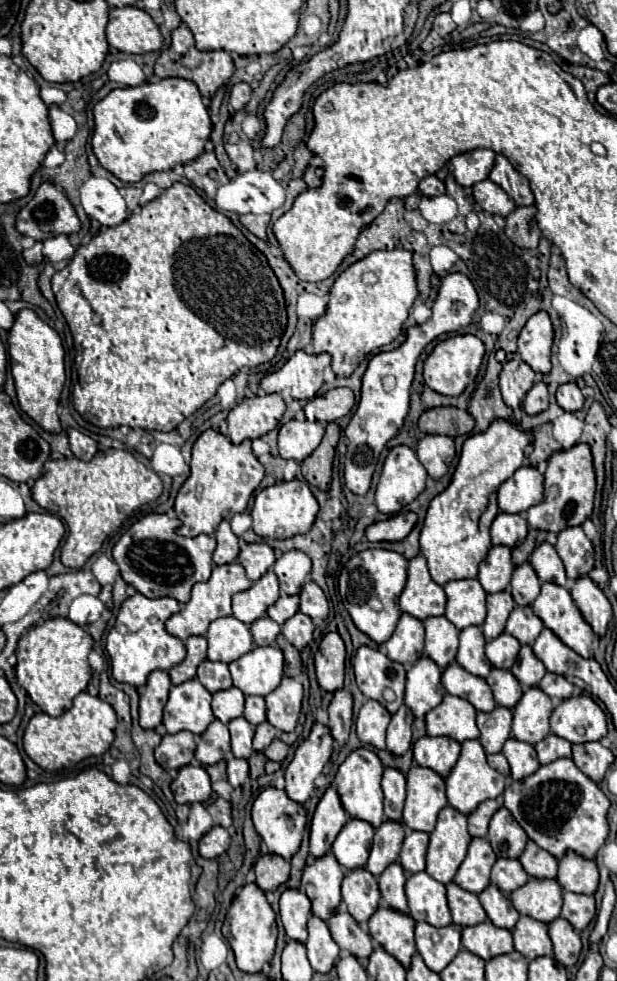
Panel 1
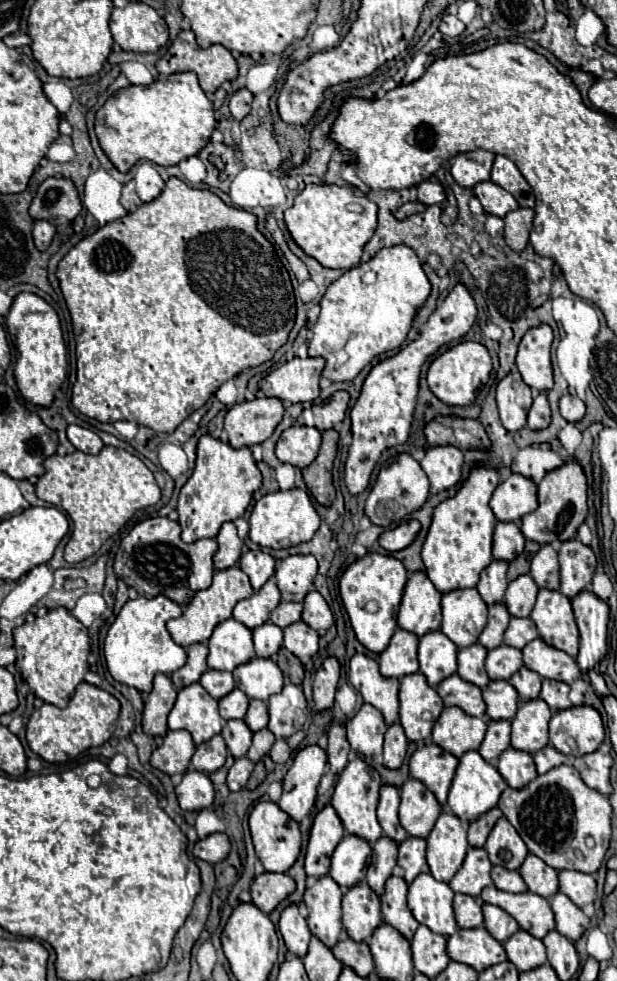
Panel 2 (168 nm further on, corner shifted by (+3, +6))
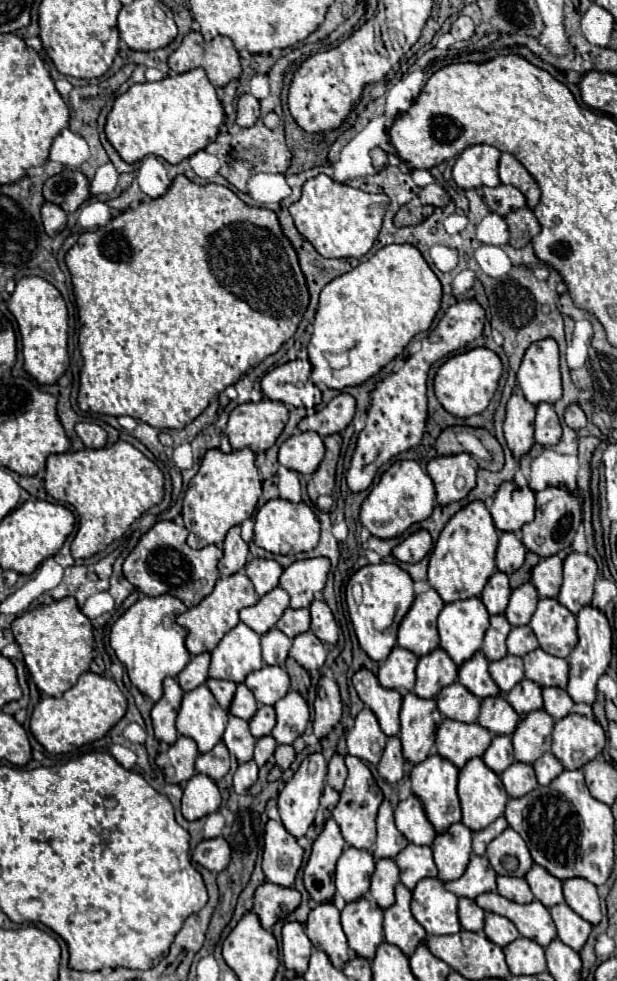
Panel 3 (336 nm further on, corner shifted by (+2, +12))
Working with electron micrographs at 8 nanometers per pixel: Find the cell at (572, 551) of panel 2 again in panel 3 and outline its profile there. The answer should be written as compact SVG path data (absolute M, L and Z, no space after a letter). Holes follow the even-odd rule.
M571 552L563 562L563 586L557 600L577 614L591 602L593 582L597 576L597 564L589 554Z

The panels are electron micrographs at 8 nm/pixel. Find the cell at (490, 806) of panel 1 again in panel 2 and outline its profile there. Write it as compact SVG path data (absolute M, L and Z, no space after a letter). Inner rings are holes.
M494 808L494 812L488 812L486 816L482 816L482 820L476 820L474 824L470 824L468 828L468 844L472 848L484 848L486 838L490 834L490 830L494 828L496 820L502 816L502 812L498 808Z

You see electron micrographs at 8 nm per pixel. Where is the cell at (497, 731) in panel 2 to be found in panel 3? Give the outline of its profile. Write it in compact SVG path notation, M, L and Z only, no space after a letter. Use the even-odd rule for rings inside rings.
M495 734L489 748L483 754L483 762L497 774L501 774L509 764L515 762L511 738L505 734Z

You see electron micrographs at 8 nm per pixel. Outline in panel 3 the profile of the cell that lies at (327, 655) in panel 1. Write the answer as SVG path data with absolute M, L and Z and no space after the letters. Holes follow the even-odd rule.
M321 676L315 698L315 716L313 716L313 732L317 738L323 738L341 718L343 704L339 698L339 686L333 678Z

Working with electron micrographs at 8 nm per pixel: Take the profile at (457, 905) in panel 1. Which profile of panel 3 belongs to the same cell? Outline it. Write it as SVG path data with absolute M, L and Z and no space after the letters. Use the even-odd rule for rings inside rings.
M463 896L459 898L459 922L463 930L479 932L483 928L483 918L485 918L485 910L479 910L479 906L475 906L475 900Z

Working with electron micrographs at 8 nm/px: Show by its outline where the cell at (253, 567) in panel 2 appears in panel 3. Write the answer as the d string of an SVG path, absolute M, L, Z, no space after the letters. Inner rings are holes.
M253 558L245 566L245 574L253 582L255 592L259 596L267 594L269 590L273 590L279 584L281 572L283 572L283 568L275 560L267 560L267 558Z

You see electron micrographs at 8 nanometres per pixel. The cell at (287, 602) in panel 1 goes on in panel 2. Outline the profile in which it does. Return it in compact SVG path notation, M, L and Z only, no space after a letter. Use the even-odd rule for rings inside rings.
M282 602L272 614L270 614L270 620L280 626L280 628L288 628L290 624L298 622L302 616L302 604L286 604Z

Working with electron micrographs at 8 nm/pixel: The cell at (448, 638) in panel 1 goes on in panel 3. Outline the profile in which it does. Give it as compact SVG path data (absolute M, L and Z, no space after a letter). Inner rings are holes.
M439 646L427 654L427 658L419 658L417 664L417 684L413 692L421 698L435 698L439 690L447 684L453 684L457 678L457 666L447 658L447 652Z

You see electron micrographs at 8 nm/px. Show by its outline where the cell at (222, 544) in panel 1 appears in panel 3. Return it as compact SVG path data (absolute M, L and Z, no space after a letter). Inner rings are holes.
M233 526L225 536L223 558L217 564L221 576L231 576L239 572L247 564L247 556L249 556L249 546L239 534L239 526Z

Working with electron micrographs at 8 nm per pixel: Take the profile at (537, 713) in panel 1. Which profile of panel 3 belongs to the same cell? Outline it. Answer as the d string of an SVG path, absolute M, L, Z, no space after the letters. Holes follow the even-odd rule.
M533 710L531 714L525 714L513 732L515 758L519 762L533 764L541 754L549 752L553 724L555 720L545 710Z

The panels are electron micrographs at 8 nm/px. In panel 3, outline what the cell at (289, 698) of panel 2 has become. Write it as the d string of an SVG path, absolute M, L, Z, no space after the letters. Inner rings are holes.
M289 690L279 702L275 702L277 724L273 728L273 738L279 744L293 744L301 736L309 722L309 706L297 690Z

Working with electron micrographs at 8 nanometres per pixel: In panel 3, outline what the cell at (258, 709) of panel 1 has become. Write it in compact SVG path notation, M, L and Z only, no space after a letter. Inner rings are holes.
M259 706L259 710L255 712L255 718L251 718L251 722L249 722L251 734L255 738L267 736L267 734L271 734L273 726L275 726L275 710L271 706Z

